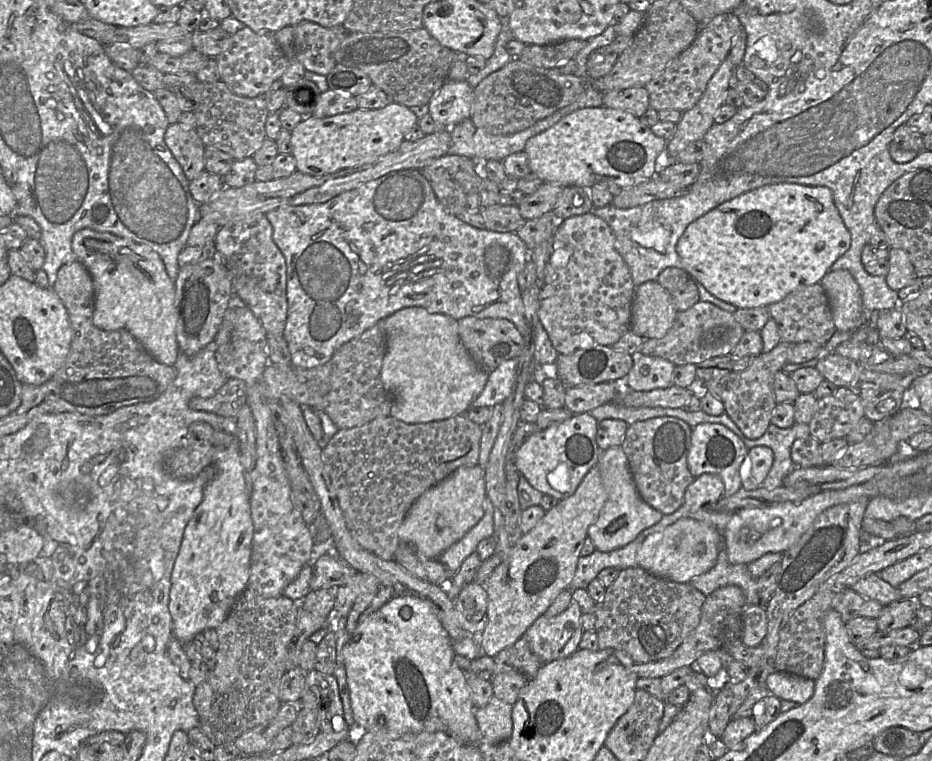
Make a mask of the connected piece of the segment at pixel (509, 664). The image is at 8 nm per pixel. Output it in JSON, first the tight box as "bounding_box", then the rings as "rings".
{"bounding_box":[494,637,543,679],"rings":[[[520,637],[512,646],[494,656],[494,676],[500,673],[515,672],[533,679],[543,663],[532,652],[525,637]]]}

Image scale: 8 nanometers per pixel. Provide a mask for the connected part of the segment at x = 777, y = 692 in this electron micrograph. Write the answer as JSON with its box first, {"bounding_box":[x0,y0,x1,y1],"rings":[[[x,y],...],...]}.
{"bounding_box":[766,671,815,705],"rings":[[[775,671],[766,678],[766,687],[780,700],[798,705],[807,702],[814,693],[815,680]]]}

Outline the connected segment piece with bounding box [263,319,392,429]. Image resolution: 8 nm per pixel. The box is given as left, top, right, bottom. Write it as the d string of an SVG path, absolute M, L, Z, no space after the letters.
M384 319L339 348L330 361L316 368L268 364L263 371L264 394L269 400L290 399L326 413L339 429L362 426L375 418L388 417L392 398L380 378L387 349Z

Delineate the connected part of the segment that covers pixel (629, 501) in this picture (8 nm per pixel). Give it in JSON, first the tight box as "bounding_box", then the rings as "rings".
{"bounding_box":[587,446,663,552],"rings":[[[620,446],[602,451],[596,466],[606,489],[607,499],[596,522],[588,528],[587,537],[597,550],[609,552],[633,541],[640,532],[658,523],[663,514],[648,505],[639,495],[627,457]]]}

